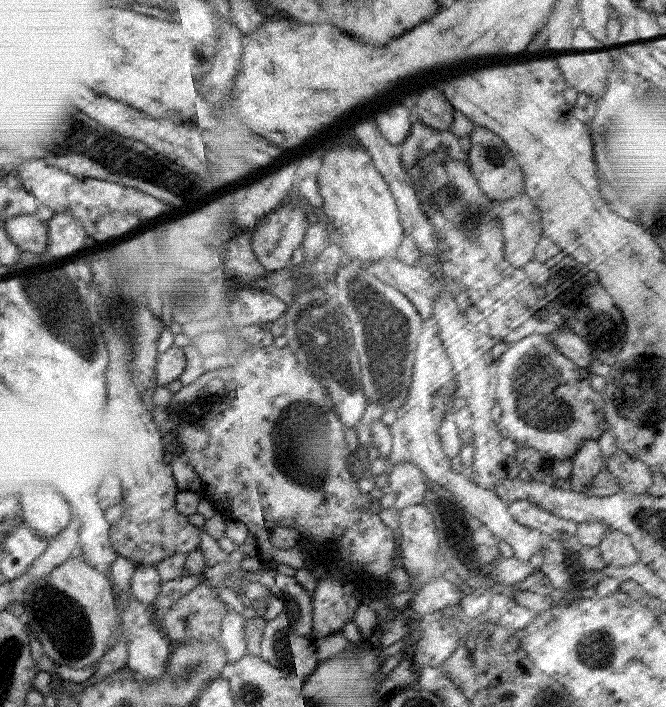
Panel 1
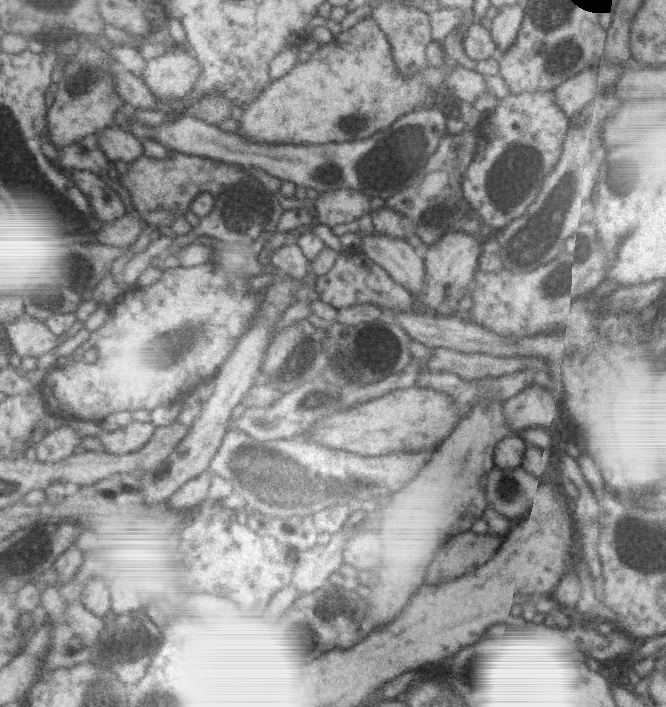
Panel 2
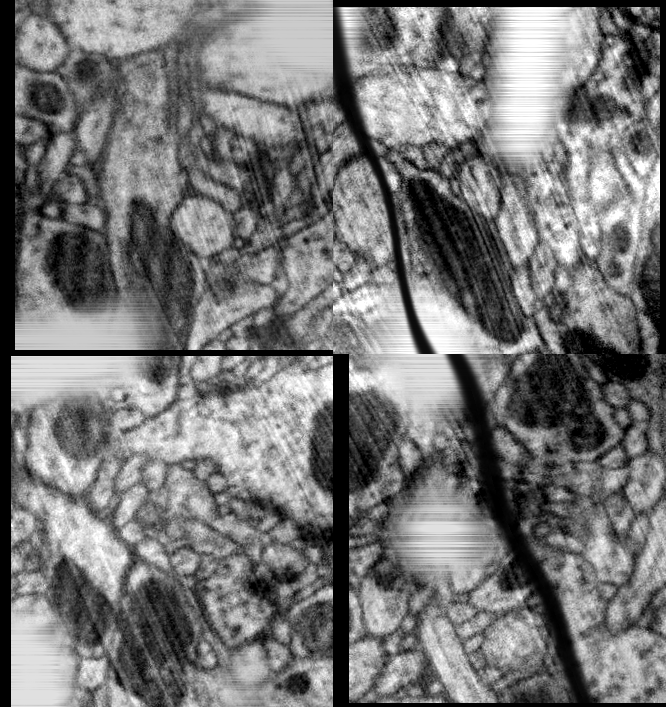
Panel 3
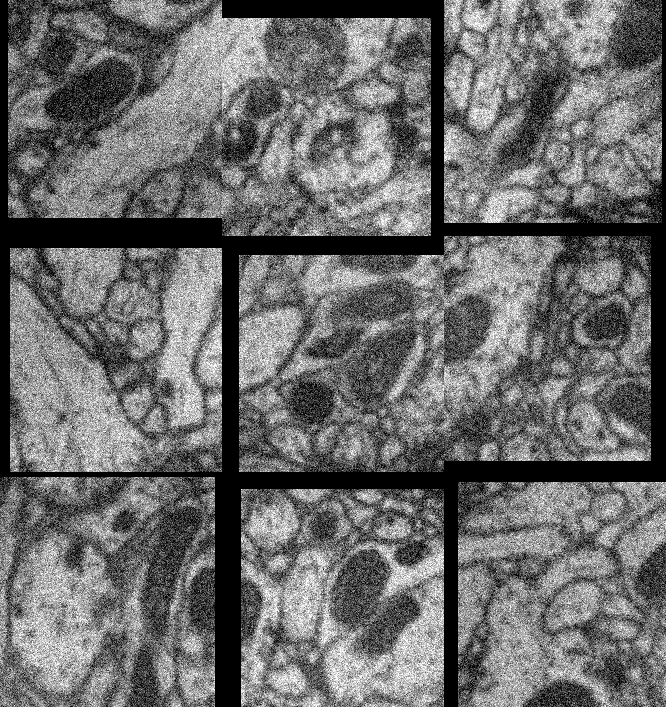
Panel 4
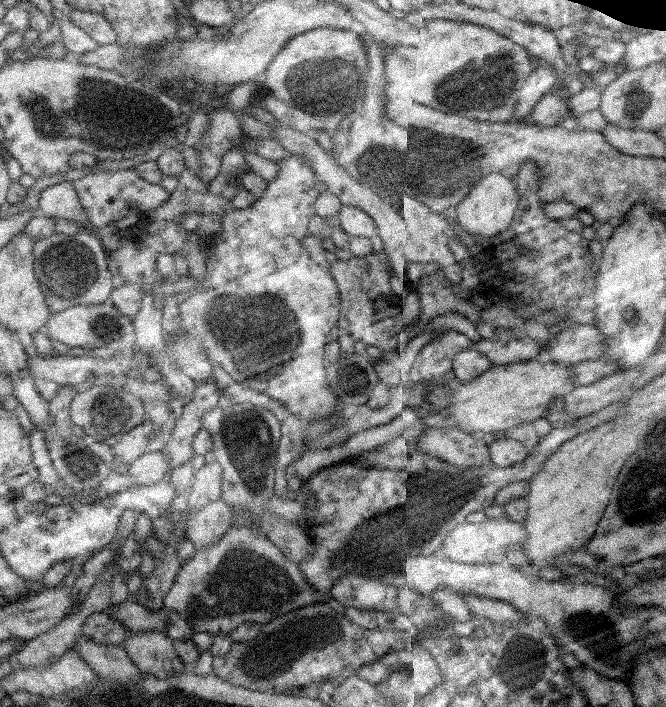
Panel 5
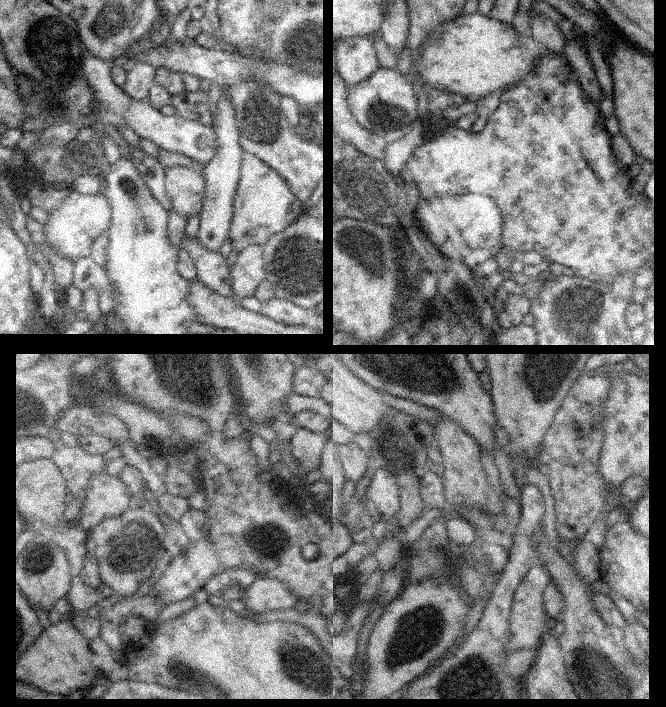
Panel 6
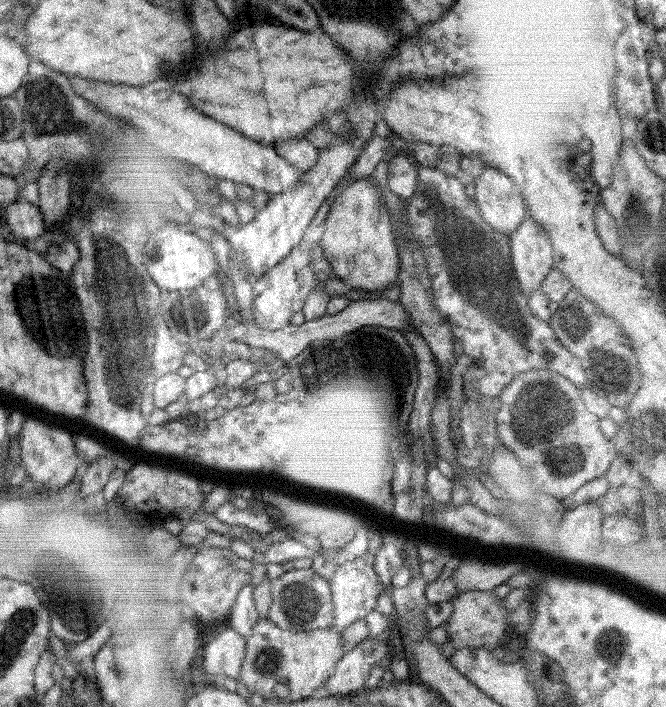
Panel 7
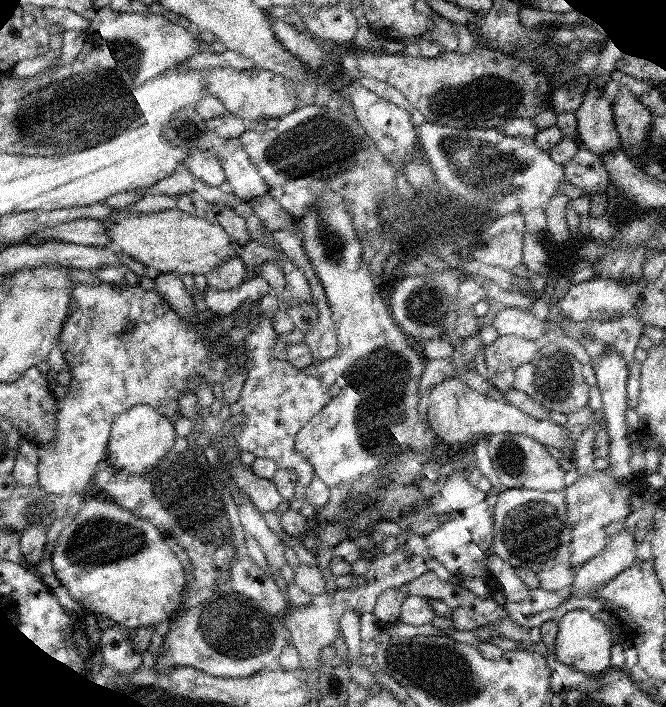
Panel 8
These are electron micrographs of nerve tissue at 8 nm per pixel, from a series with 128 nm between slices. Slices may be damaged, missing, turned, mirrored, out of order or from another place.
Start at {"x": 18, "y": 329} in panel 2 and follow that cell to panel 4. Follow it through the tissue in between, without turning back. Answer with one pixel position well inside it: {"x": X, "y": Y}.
{"x": 594, "y": 276}

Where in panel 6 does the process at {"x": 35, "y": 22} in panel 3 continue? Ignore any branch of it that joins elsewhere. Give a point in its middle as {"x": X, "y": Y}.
{"x": 357, "y": 60}

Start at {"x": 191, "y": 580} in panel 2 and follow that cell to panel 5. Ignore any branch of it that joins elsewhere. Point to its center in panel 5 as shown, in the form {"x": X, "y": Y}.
{"x": 242, "y": 579}

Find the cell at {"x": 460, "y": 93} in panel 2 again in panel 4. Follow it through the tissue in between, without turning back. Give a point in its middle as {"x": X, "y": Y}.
{"x": 292, "y": 679}

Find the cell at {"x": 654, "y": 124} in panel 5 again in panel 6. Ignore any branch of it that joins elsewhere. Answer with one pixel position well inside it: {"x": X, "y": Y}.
{"x": 387, "y": 105}

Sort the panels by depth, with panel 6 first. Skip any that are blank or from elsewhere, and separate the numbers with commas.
6, 8, 5, 3, 7, 1, 4, 2

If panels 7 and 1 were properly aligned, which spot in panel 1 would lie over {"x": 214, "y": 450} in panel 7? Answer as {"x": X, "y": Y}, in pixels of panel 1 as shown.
{"x": 221, "y": 428}

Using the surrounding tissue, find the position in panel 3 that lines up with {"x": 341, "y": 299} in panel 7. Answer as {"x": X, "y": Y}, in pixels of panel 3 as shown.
{"x": 351, "y": 280}

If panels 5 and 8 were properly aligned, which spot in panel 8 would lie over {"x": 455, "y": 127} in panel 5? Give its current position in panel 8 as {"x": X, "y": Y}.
{"x": 146, "y": 515}

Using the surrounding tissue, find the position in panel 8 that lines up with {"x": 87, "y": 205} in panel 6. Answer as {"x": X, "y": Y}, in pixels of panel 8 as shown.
{"x": 381, "y": 691}

